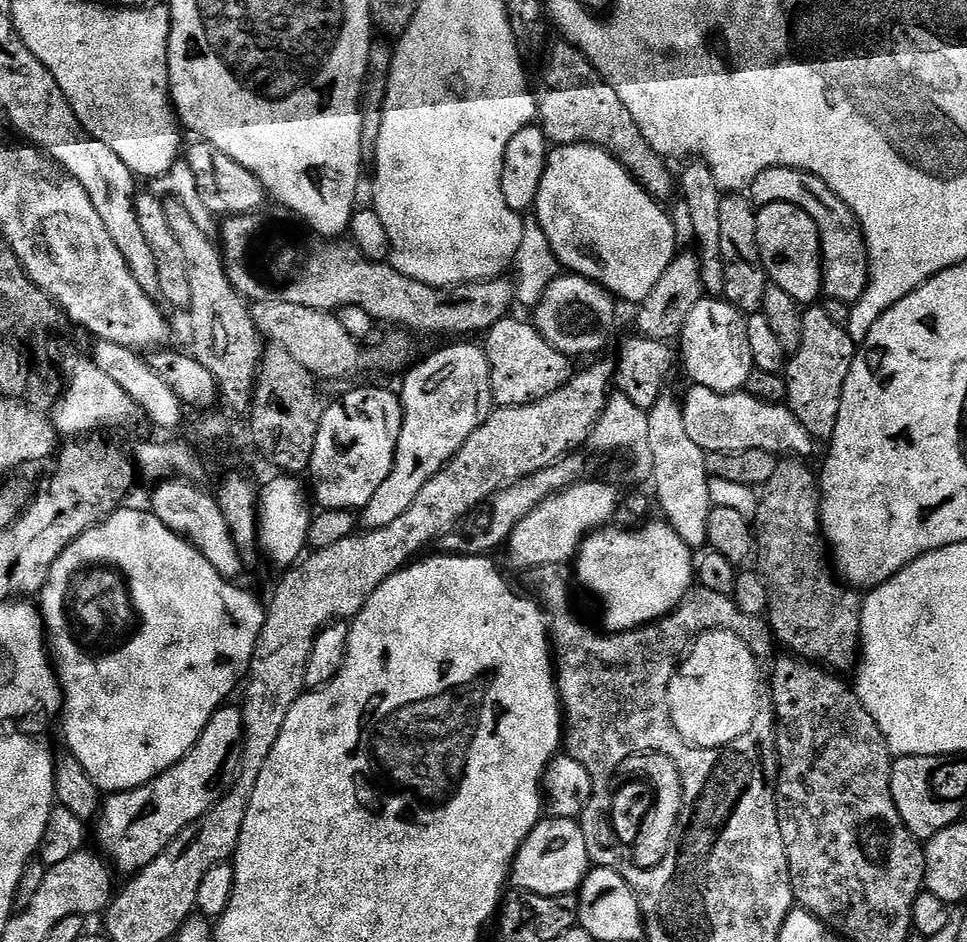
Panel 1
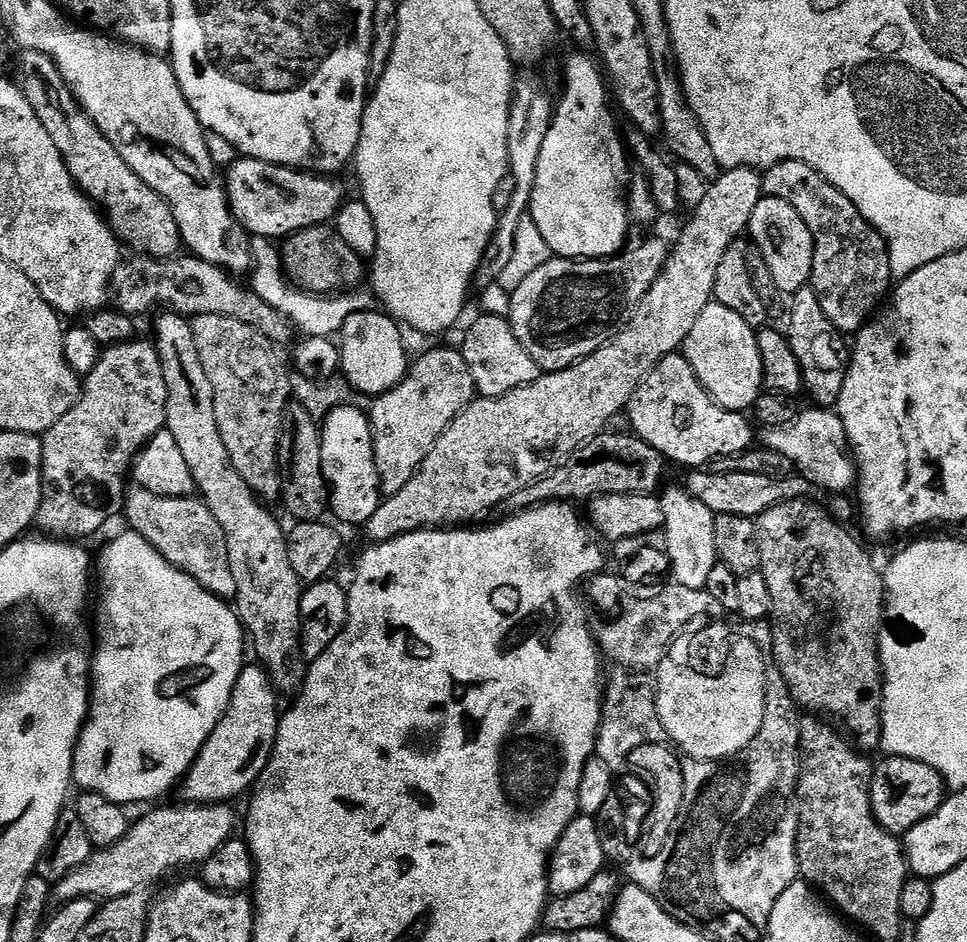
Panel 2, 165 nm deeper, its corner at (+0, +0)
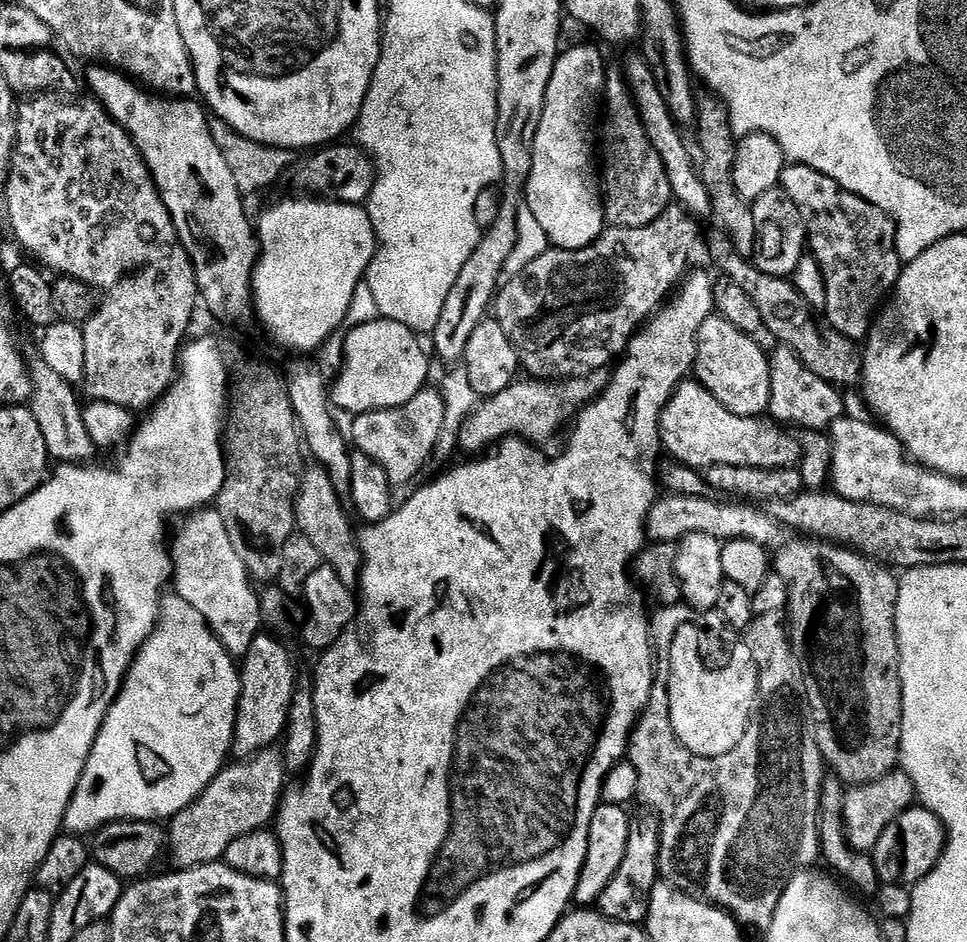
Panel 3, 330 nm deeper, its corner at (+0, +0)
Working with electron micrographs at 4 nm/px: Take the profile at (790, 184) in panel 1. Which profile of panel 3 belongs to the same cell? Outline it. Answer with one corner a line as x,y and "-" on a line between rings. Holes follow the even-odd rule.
785,163
779,187
783,188
790,202
798,206
798,214
802,214
804,229
808,235
807,247
822,270
822,278
826,280
826,298
822,312
823,315
828,315
827,327
851,340
863,341
872,329
872,321
878,309
900,281
902,261
896,245
895,222
885,212
878,210
878,206
866,202
858,194
834,182
834,178
826,178
826,174
805,164

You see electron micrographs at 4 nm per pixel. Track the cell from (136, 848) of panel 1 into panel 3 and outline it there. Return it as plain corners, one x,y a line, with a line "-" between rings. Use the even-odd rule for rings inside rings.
267,634
256,636
250,650
242,658
239,670
240,701
236,711
236,737
232,739
231,755
251,758
262,749
273,747
283,737
298,673
287,646

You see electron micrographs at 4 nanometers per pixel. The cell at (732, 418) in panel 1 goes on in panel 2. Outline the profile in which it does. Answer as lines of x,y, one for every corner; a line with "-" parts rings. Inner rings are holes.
819,406
797,411
794,419
783,428
764,428
763,447
774,450
790,458
793,469
805,476
817,489
825,488
828,494
844,494
848,487
858,480
856,461
852,459
852,449
848,447
846,430
835,411

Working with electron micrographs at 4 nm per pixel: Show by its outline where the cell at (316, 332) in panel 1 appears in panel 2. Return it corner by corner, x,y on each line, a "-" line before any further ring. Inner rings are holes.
180,254
170,260
151,258
125,259
116,268
110,285
110,300
115,311
139,318
157,310
177,312
180,316
224,316
227,320
246,322
277,346
283,346
294,335
293,327
278,310
268,306
251,287
235,284
233,277
213,264
191,254

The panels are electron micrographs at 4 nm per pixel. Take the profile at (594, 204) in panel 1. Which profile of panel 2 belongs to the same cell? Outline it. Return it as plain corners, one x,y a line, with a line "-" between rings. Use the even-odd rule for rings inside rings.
575,55
564,64
564,93
560,101
559,98
555,101
552,124
546,130
542,154
538,154
538,174
534,178
530,213
553,257
565,260
606,260
617,255
630,240
626,199
630,160
621,133
620,136
616,133
616,120
608,109
610,92
601,65
591,55

